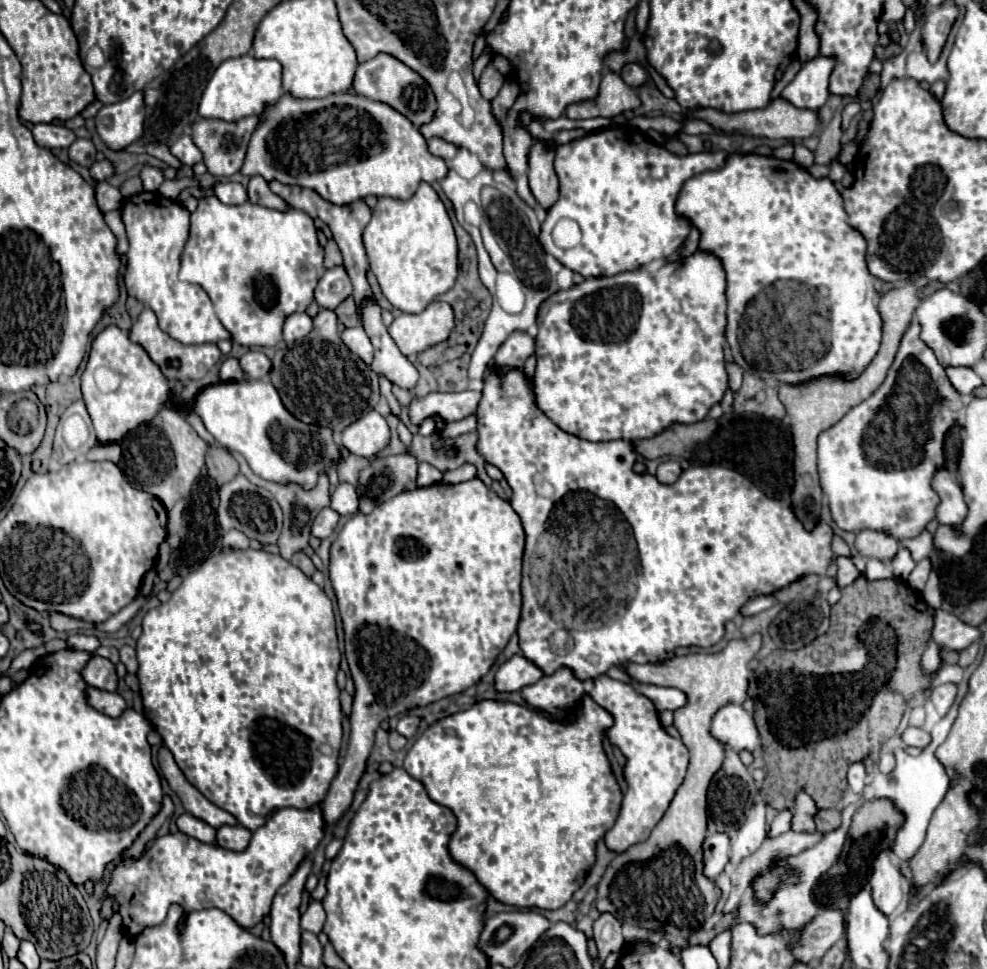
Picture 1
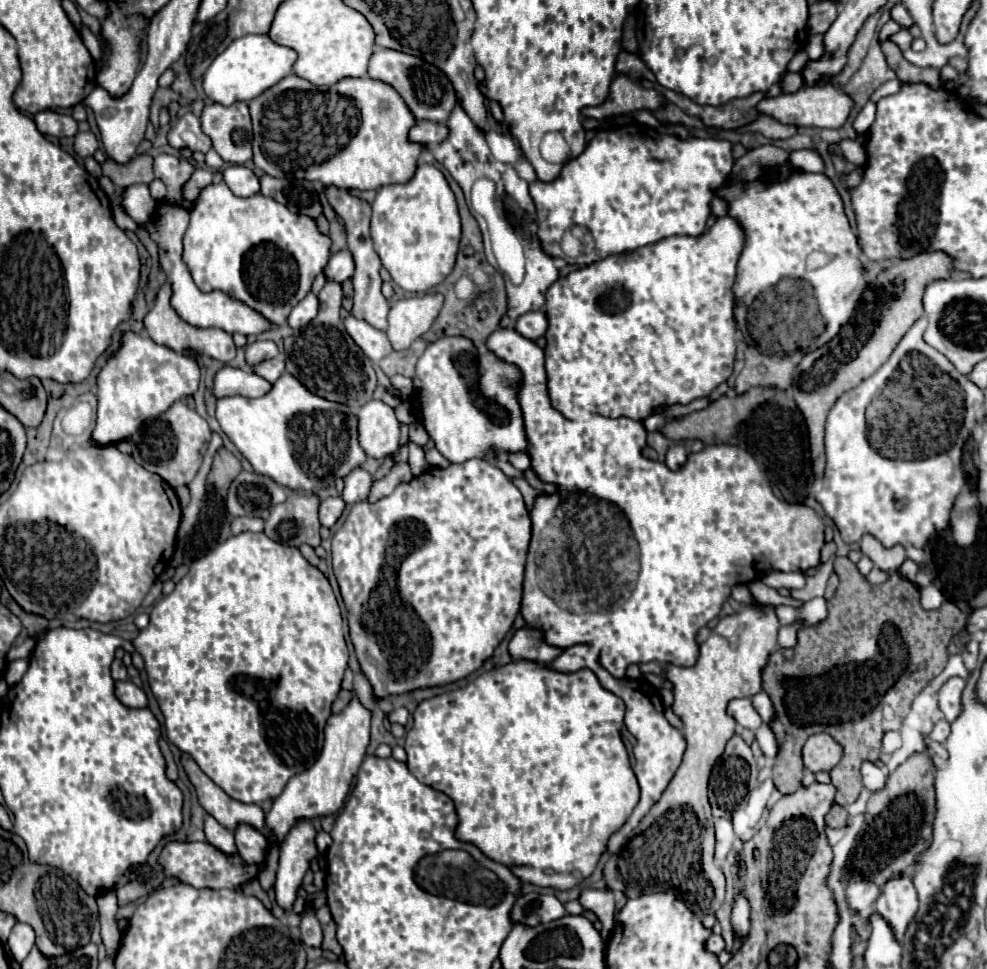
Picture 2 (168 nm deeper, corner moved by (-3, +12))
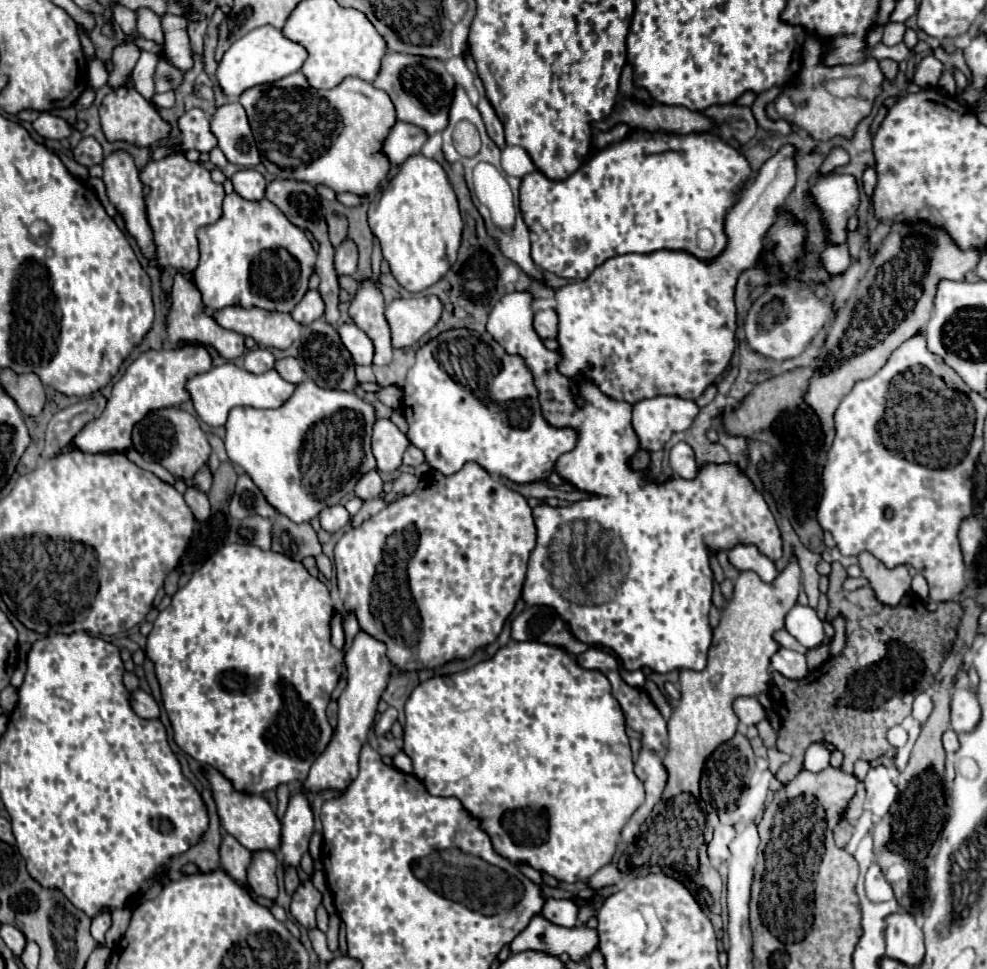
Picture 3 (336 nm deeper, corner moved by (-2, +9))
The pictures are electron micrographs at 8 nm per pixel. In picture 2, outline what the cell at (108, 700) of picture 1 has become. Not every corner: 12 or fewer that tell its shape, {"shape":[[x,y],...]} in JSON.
{"shape":[[130,680],[116,682],[116,696],[128,708],[146,708],[148,698]]}

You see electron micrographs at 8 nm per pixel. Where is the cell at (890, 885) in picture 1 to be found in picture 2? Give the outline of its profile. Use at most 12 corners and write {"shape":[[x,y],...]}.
{"shape":[[910,876],[884,886],[876,912],[898,942],[918,912]]}

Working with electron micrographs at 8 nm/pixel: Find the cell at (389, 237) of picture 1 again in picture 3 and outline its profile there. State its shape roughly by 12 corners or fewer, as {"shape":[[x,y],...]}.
{"shape":[[423,155],[375,193],[369,227],[403,289],[455,263],[460,209]]}

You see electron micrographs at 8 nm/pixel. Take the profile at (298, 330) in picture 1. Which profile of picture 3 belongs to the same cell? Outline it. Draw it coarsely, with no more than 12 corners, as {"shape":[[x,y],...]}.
{"shape":[[307,291],[291,311],[299,325],[311,325],[323,315],[319,291]]}

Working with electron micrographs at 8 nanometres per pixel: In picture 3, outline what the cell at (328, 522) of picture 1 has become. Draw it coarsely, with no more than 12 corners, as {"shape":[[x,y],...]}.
{"shape":[[343,505],[319,513],[321,527],[329,533],[343,529],[349,513]]}

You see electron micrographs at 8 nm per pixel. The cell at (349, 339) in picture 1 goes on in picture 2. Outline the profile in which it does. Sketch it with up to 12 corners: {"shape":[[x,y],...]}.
{"shape":[[354,316],[344,328],[372,362],[392,352],[386,332]]}

